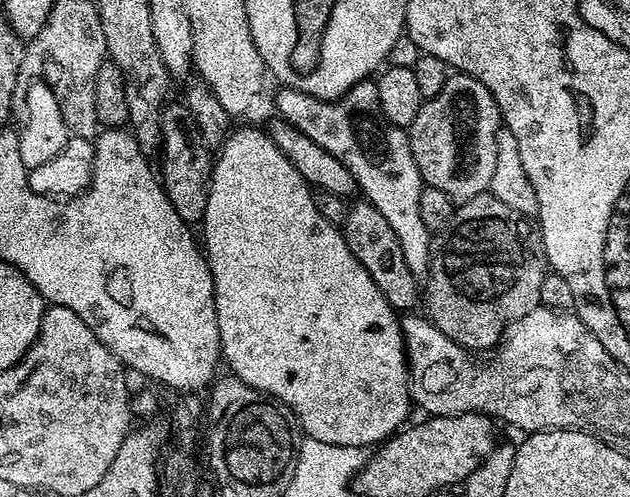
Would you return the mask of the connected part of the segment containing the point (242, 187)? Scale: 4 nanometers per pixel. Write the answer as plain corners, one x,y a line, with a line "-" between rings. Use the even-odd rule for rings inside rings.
243,127
240,131
232,130
223,140
222,147
218,148
213,159
211,185
207,189
207,204
201,230
201,243
205,248
207,267
211,270
215,286
217,329
223,346
221,359
230,374
245,381
245,385
262,391
264,395
280,399
299,420
302,434
309,439
325,441
325,445
367,449
370,448
370,443
379,445
390,439
408,422
407,414
413,411
413,404
411,382
407,380
407,350
403,347
400,316
395,308
389,305
389,301
385,301
381,289
377,289
370,273
359,264
357,257
353,257
346,239
343,238
342,230
325,217
321,217
312,188
277,149
277,145
273,145
266,130
258,131
255,127

